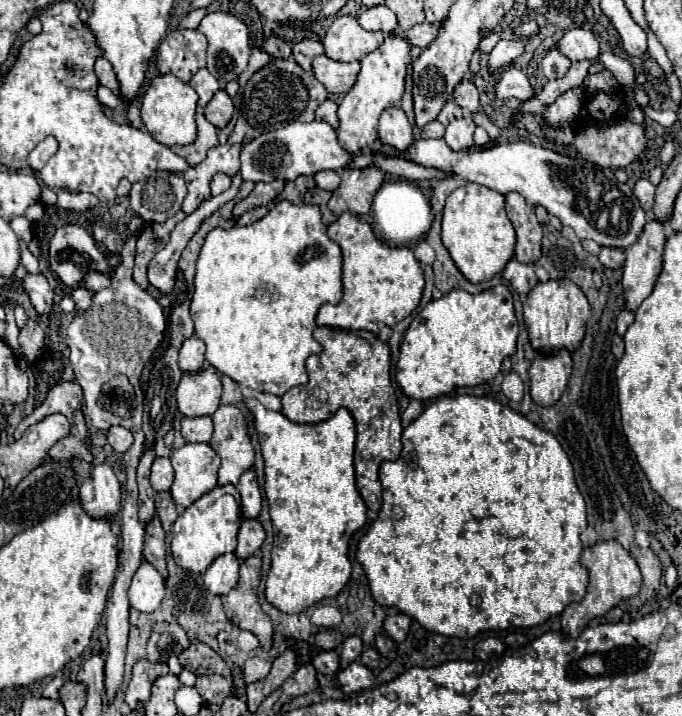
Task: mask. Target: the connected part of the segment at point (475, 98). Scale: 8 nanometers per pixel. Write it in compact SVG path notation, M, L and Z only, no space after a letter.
M461 81L457 87L455 87L455 103L471 113L477 113L479 111L479 91L477 87L471 83L471 81Z

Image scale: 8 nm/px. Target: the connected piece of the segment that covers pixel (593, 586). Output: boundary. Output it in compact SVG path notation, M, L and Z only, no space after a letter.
M599 541L597 545L583 549L581 565L589 571L587 593L585 593L581 603L571 603L561 613L563 633L567 633L567 637L571 637L571 639L579 637L579 633L583 631L583 627L591 619L609 613L621 601L625 601L629 597L635 597L639 593L639 589L641 589L641 573L639 573L637 563L617 541Z

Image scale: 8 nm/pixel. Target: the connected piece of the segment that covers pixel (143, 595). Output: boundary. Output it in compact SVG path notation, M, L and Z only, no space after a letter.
M143 561L129 587L131 607L141 613L153 613L155 609L159 609L163 597L165 597L165 579L151 563Z

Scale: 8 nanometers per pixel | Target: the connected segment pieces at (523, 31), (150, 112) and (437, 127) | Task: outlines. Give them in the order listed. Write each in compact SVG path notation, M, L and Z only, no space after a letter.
M533 19L521 21L521 23L517 23L517 25L513 27L513 35L517 35L517 37L531 39L531 37L533 37L533 35L537 35L537 33L539 33L539 27L537 27L537 23L535 23Z
M171 73L159 75L151 81L143 101L141 101L141 119L145 129L155 137L155 141L171 147L171 145L189 145L197 138L195 121L197 108L197 93L191 85L183 83Z
M431 121L431 123L427 123L423 129L421 129L421 137L423 139L439 139L439 137L443 137L445 135L445 127L439 123L439 121Z

